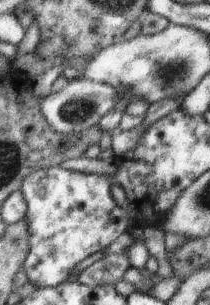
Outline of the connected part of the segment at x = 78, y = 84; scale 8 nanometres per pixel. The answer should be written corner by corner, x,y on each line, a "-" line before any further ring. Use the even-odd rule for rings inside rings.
71,76
69,83
60,91
52,91
48,96
45,96
39,103
39,109
51,126
51,130
59,134
74,134
74,132
88,132
89,128
94,124
99,124
102,117
109,115
110,110
116,106
117,103
122,104
117,100
116,88
108,86
108,84
97,83
86,79
84,76

